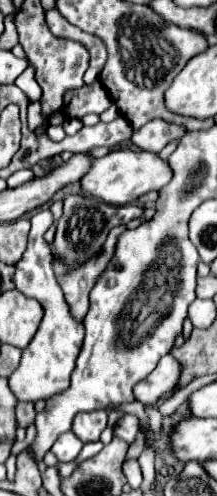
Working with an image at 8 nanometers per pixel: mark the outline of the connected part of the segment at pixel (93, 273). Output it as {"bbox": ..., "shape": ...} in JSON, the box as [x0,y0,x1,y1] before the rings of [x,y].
{"bbox":[53,226,125,322],"shape":[[[115,226],[107,240],[105,246],[101,248],[101,252],[97,256],[87,258],[85,262],[77,264],[75,268],[65,268],[65,262],[61,258],[53,260],[53,270],[55,270],[55,278],[59,282],[59,286],[63,288],[65,300],[71,306],[71,314],[81,322],[83,316],[87,314],[89,308],[89,292],[95,284],[95,280],[103,274],[103,270],[107,268],[107,262],[111,260],[113,248],[115,248],[115,240],[119,238],[119,234],[125,230],[125,226]]]}

